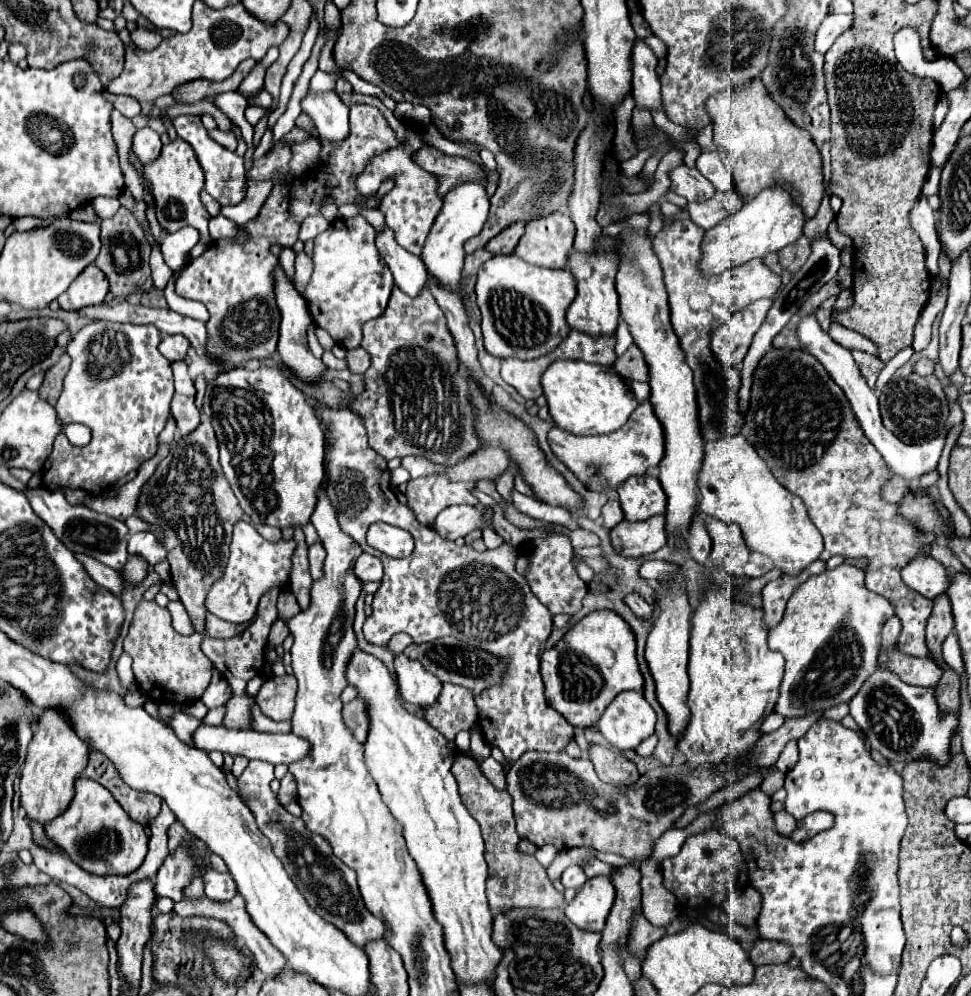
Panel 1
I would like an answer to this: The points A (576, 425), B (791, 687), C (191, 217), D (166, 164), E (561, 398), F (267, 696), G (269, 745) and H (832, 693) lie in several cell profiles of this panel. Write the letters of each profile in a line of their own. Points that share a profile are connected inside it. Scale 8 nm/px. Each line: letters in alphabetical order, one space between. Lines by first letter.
A E
B H
C D
F
G

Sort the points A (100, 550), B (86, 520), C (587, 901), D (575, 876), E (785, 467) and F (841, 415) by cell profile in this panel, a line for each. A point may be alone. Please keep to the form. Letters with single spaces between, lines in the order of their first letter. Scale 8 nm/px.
A B
C
D
E F

